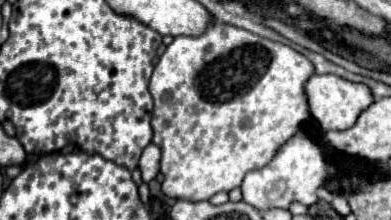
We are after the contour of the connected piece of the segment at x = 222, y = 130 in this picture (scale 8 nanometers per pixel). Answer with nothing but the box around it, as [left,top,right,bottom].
[150,24,314,202]

